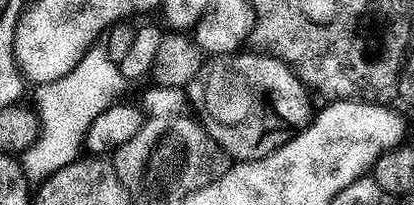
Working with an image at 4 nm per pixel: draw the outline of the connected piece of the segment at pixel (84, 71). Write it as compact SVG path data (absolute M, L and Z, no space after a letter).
M104 45L92 46L82 61L78 61L78 65L66 73L66 77L39 84L35 88L34 110L40 117L40 136L22 155L22 166L29 180L43 181L58 169L74 162L94 117L113 105L123 87L126 87L126 80L120 72L120 64L110 61L108 48Z

